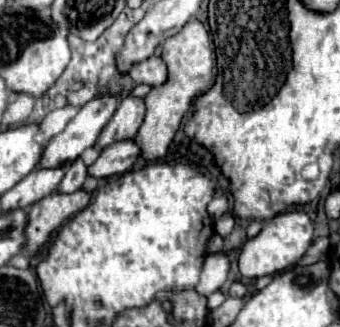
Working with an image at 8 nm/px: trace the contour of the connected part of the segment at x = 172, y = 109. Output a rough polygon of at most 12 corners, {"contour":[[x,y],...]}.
{"contour":[[189,20],[165,40],[163,86],[145,96],[137,136],[147,162],[167,154],[185,112],[211,88],[211,34]]}

